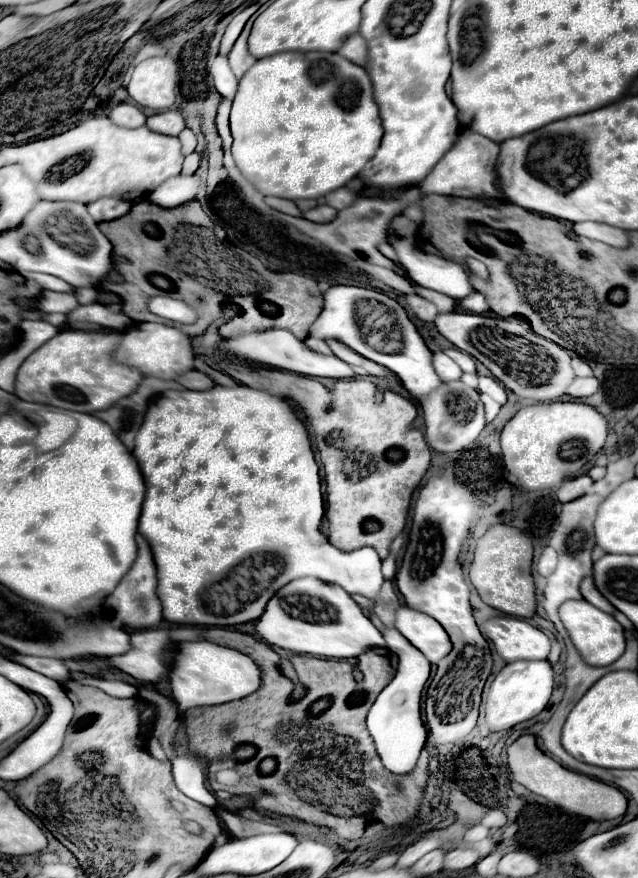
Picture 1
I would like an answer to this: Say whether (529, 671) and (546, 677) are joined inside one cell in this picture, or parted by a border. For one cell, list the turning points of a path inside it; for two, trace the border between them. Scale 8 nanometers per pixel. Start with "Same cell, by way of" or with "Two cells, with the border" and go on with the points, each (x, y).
Same cell, by way of (538, 674)

